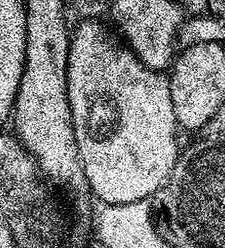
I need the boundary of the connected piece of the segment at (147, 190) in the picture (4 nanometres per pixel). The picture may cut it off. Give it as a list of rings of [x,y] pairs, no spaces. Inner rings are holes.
[[[87,20],[76,28],[74,25],[71,32],[68,100],[77,146],[80,147],[81,166],[85,168],[91,194],[96,201],[103,204],[150,201],[169,178],[181,151],[181,129],[173,114],[171,81],[162,71],[145,66],[145,62],[141,62],[141,58],[116,39],[112,29],[108,28],[99,20]]]

